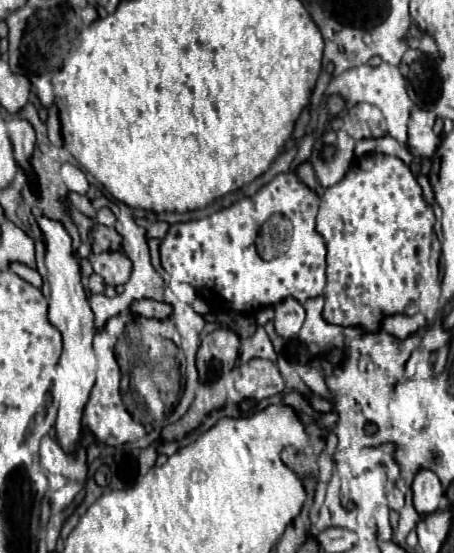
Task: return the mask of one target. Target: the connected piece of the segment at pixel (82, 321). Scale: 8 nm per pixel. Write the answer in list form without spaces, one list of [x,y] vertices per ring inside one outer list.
[[[33,208],[33,216],[43,232],[45,238],[45,264],[49,270],[49,286],[51,286],[51,298],[49,298],[49,322],[61,332],[63,336],[63,352],[59,358],[57,374],[55,374],[55,386],[61,394],[59,402],[59,416],[57,416],[57,440],[63,450],[73,450],[77,446],[77,440],[81,436],[81,416],[85,402],[89,400],[91,386],[95,382],[95,370],[97,360],[93,352],[93,336],[95,336],[95,324],[93,324],[93,312],[89,308],[89,300],[85,294],[85,288],[81,284],[81,268],[79,260],[73,254],[71,236],[63,222],[47,218],[41,208]]]

